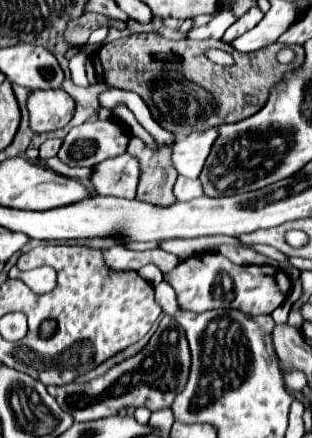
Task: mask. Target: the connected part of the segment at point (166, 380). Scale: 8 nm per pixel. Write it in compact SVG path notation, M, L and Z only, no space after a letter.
M165 314L159 322L157 332L139 354L115 364L109 372L91 382L47 386L47 390L59 402L59 406L75 418L75 422L89 422L115 416L119 414L119 410L129 406L133 408L145 406L151 412L157 412L169 408L175 396L185 388L189 368L191 368L191 352L187 336L175 318Z

